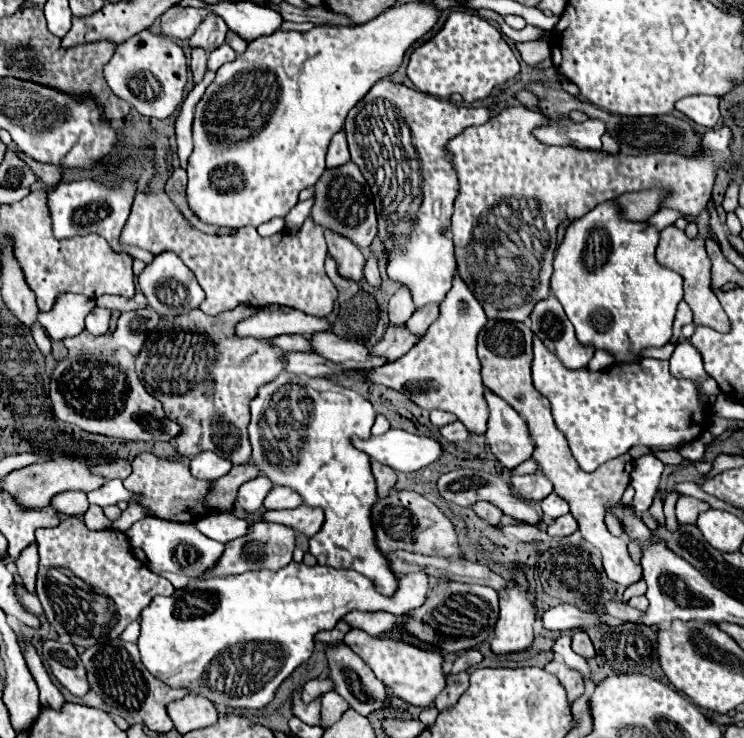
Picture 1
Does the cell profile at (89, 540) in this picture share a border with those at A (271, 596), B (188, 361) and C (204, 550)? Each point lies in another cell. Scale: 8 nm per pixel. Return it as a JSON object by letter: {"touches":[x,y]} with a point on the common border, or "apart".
{"A":{"touches":[151,601]},"B":"apart","C":{"touches":[128,540]}}

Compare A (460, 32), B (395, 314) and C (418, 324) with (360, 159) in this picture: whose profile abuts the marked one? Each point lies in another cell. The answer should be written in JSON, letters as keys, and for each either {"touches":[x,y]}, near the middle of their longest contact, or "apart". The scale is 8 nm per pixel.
{"A":{"touches":[431,94]},"B":{"touches":[411,294]},"C":{"touches":[428,303]}}

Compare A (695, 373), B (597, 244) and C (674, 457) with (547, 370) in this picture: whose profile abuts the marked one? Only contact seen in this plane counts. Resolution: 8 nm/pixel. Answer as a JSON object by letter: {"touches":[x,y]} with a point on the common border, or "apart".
{"A":{"touches":[686,378]},"B":{"touches":[627,362]},"C":{"touches":[666,449]}}

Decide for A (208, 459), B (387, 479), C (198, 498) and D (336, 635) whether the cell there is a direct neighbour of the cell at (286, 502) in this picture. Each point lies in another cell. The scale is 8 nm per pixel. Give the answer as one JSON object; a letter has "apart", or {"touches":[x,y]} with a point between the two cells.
{"A":"apart","B":"apart","C":"apart","D":"apart"}

